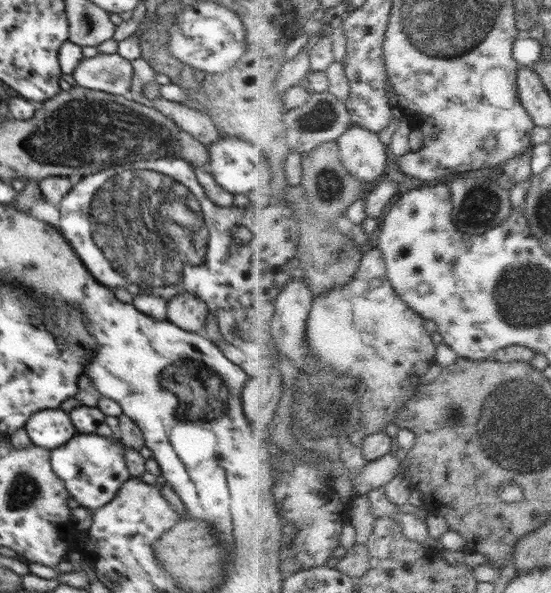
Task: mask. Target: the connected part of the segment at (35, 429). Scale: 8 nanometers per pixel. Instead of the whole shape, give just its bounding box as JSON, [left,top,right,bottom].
[24,408,77,451]

